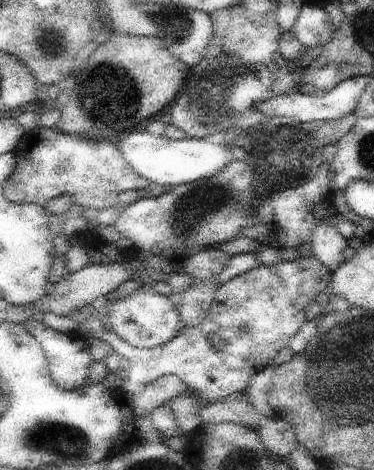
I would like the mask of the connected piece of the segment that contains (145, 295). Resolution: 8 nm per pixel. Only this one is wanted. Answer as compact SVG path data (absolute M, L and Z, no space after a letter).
M140 287L128 298L110 298L105 300L103 313L109 316L111 330L132 347L150 349L171 342L185 326L176 307L166 296L156 290L144 290Z

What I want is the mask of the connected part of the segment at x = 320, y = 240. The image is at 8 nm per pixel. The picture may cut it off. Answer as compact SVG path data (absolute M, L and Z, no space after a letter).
M328 219L316 222L310 242L313 254L330 273L333 274L345 262L344 251L349 247L348 242Z

